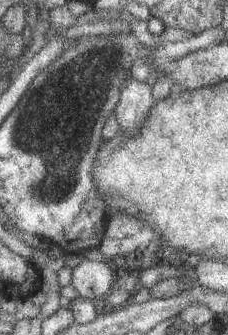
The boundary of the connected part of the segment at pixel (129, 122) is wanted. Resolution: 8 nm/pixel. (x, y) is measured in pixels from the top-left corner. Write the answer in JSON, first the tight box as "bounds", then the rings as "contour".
{"bounds":[115,76,156,137],"contour":[[[128,76],[115,113],[119,119],[121,132],[128,137],[137,134],[156,102],[153,86],[144,80]]]}

